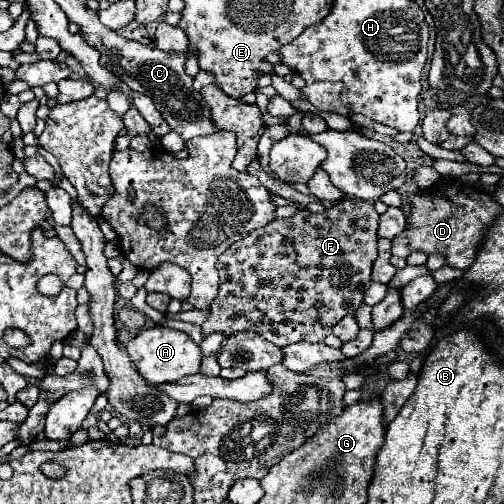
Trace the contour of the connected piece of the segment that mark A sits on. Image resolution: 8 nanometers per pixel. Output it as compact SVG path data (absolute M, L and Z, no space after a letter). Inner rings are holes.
M168 327L144 329L134 339L128 341L126 349L128 349L132 361L136 363L138 373L154 385L174 383L186 375L194 375L200 371L200 361L202 361L200 347L186 333L176 331L176 329L168 329Z

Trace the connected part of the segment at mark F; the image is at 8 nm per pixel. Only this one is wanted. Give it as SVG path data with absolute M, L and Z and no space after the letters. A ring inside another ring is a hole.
M344 197L334 209L326 209L320 215L300 209L290 219L274 219L270 225L248 233L242 241L230 245L216 261L220 291L210 305L210 317L202 325L202 335L208 337L214 331L222 331L230 337L238 331L254 331L278 347L306 339L312 343L324 341L342 317L354 315L362 305L362 297L370 285L372 263L378 255L376 229L376 209L368 201Z

